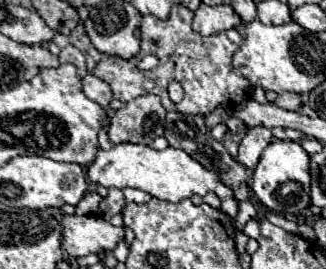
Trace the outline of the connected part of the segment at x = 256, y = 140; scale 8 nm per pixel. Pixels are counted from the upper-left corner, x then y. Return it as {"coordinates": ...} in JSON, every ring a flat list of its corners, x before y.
{"coordinates":[[250,127,246,137,240,141,240,153,236,157,238,163,242,163,248,169,254,169,262,151,272,141,272,131,266,127]]}

